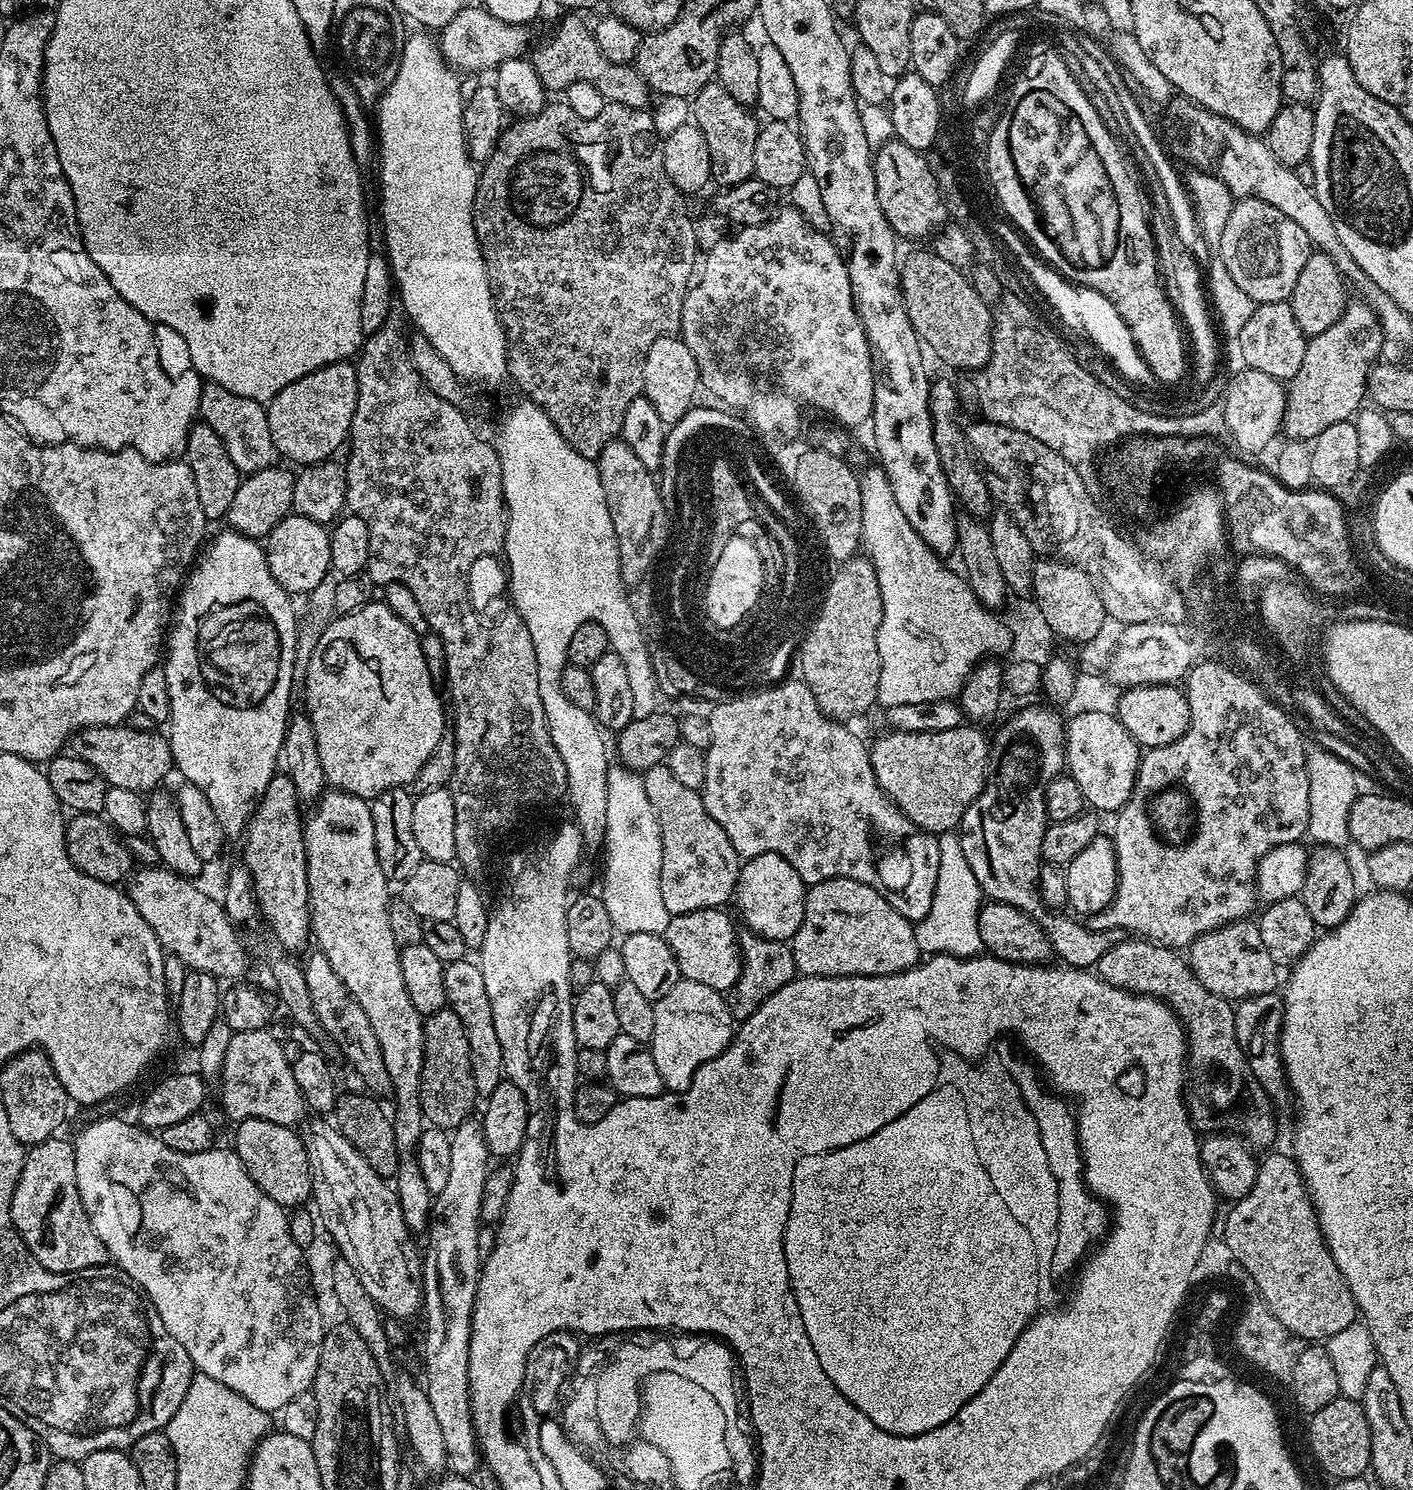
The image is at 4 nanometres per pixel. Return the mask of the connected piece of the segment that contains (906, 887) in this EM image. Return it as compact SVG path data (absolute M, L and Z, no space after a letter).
M793 678L788 680L785 684L776 684L773 688L771 686L761 687L752 696L752 699L740 700L734 704L727 704L719 711L716 711L715 716L712 716L710 725L710 734L713 737L712 746L705 751L704 757L706 758L706 778L704 779L704 785L698 790L702 802L706 806L706 814L710 814L710 818L714 818L714 822L718 822L718 826L722 826L722 830L726 830L726 838L730 838L730 846L734 846L736 855L741 858L751 858L758 854L766 854L767 852L773 852L778 854L782 858L786 858L786 862L790 862L790 866L794 866L794 870L798 870L798 874L803 878L805 885L811 886L814 884L820 884L823 880L832 880L835 876L841 876L842 878L854 878L858 882L862 882L866 886L870 886L874 890L878 890L878 894L882 894L882 898L886 898L886 902L890 902L890 906L894 906L894 910L898 910L898 914L902 914L906 919L910 921L918 921L927 914L932 905L932 899L934 898L934 886L938 882L938 866L940 865L940 842L939 839L933 833L921 832L916 827L914 822L910 822L910 818L906 818L906 814L898 807L894 801L891 800L886 793L878 786L878 778L874 778L874 766L870 762L868 757L870 748L867 743L863 744L854 733L851 732L847 723L832 719L827 716L818 706L818 702L814 698L814 694L810 694L810 690L804 685L804 681L799 678Z

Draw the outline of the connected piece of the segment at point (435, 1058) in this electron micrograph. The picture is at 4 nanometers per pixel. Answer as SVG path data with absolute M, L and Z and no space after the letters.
M447 1006L430 1013L424 1022L424 1061L420 1101L425 1121L433 1128L453 1130L473 1115L472 1107L478 1101L474 1074L470 1062L470 1042L462 1026L462 1018Z

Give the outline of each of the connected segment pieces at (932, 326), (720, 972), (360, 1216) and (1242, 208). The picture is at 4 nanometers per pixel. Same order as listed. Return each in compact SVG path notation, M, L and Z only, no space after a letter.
M909 251L900 266L900 289L910 326L914 326L931 355L933 352L952 368L981 370L987 366L992 352L993 312L977 300L961 275L956 275L943 260Z
M703 908L690 910L690 914L673 916L662 935L674 954L674 962L678 962L683 979L702 982L702 986L710 986L721 994L727 994L732 989L740 973L740 946L738 928L732 925L724 910Z
M324 1118L312 1119L316 1120L309 1119L303 1125L302 1135L312 1167L314 1208L325 1220L339 1255L353 1264L381 1313L396 1316L402 1322L399 1313L410 1310L412 1302L424 1298L425 1257L421 1245L416 1245L417 1237L406 1226L395 1187L371 1169L335 1123L327 1124Z
M1246 196L1232 205L1226 230L1222 230L1222 242L1218 245L1218 259L1225 264L1239 289L1259 305L1287 301L1294 282L1298 282L1298 274L1302 274L1302 266L1306 266L1306 258L1313 251L1302 226L1286 218L1286 214L1270 206L1270 202Z

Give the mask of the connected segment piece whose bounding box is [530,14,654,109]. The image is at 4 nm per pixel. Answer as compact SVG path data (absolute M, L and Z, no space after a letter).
M568 14L564 21L552 32L549 40L544 40L531 53L530 61L536 68L538 78L544 83L545 89L560 88L566 90L574 82L590 82L598 94L602 94L610 104L621 104L631 108L649 107L654 93L648 87L638 70L631 63L615 64L606 58L598 48L593 36L593 29L579 20L579 15Z

